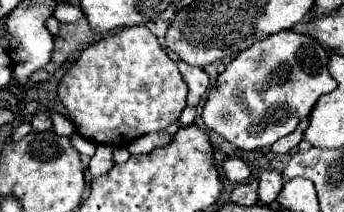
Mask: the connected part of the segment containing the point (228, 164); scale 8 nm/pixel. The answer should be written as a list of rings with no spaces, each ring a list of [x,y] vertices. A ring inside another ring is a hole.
[[[237,157],[225,159],[223,161],[223,171],[225,171],[227,179],[235,181],[235,183],[241,183],[241,181],[245,181],[251,175],[251,167],[245,161],[237,159]]]

